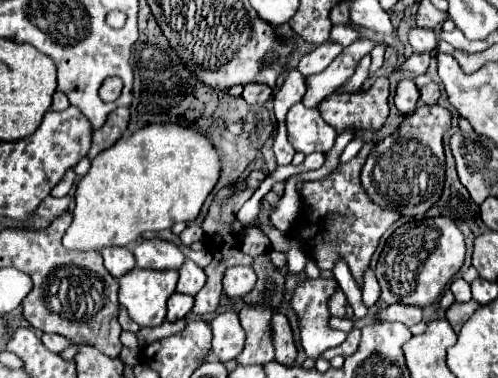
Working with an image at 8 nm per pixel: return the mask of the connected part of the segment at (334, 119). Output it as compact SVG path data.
M381 76L371 88L359 90L355 94L331 94L321 104L323 120L333 126L339 134L353 128L359 130L379 130L389 116L389 78Z

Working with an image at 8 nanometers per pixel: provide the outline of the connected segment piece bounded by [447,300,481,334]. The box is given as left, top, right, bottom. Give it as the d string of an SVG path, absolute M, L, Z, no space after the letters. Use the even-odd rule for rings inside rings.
M469 300L469 302L455 302L449 310L447 310L447 320L449 324L453 326L453 330L459 334L461 326L471 318L473 312L477 312L481 308L479 302L475 300Z

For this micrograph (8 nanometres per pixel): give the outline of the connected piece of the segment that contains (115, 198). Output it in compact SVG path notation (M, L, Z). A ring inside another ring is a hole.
M151 124L129 138L119 138L111 148L97 154L91 162L91 170L79 180L75 188L73 220L63 236L67 250L103 250L129 246L137 242L143 232L161 232L175 222L191 222L197 218L205 198L213 190L219 178L219 156L213 144L193 128L177 124Z

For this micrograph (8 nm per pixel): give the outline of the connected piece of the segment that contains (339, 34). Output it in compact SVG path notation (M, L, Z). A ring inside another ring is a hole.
M337 24L331 30L331 42L337 42L341 46L347 46L347 44L359 40L359 38L361 38L359 32L351 24Z

